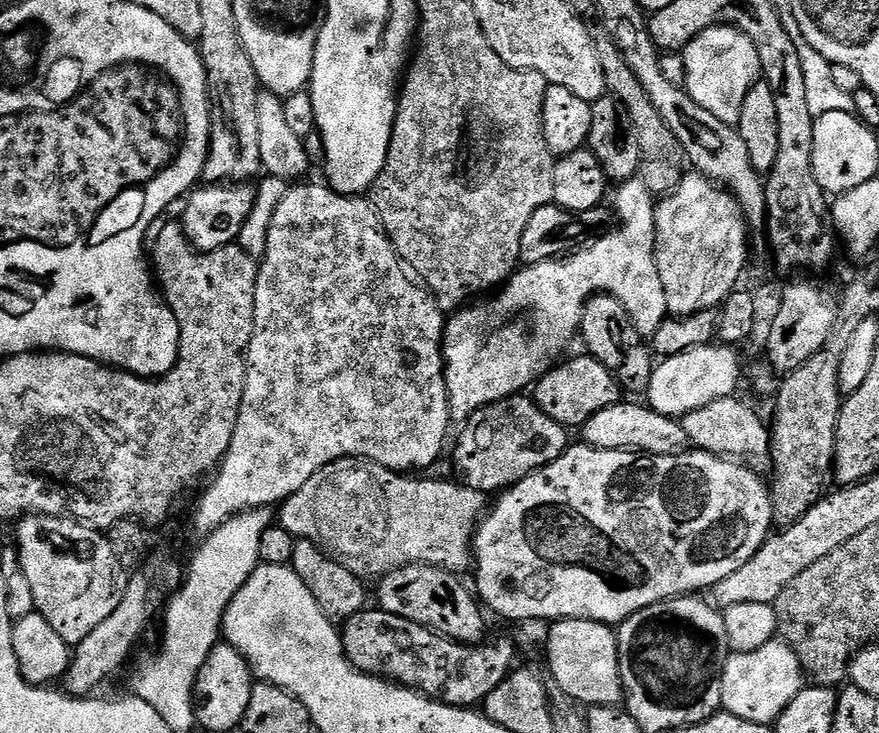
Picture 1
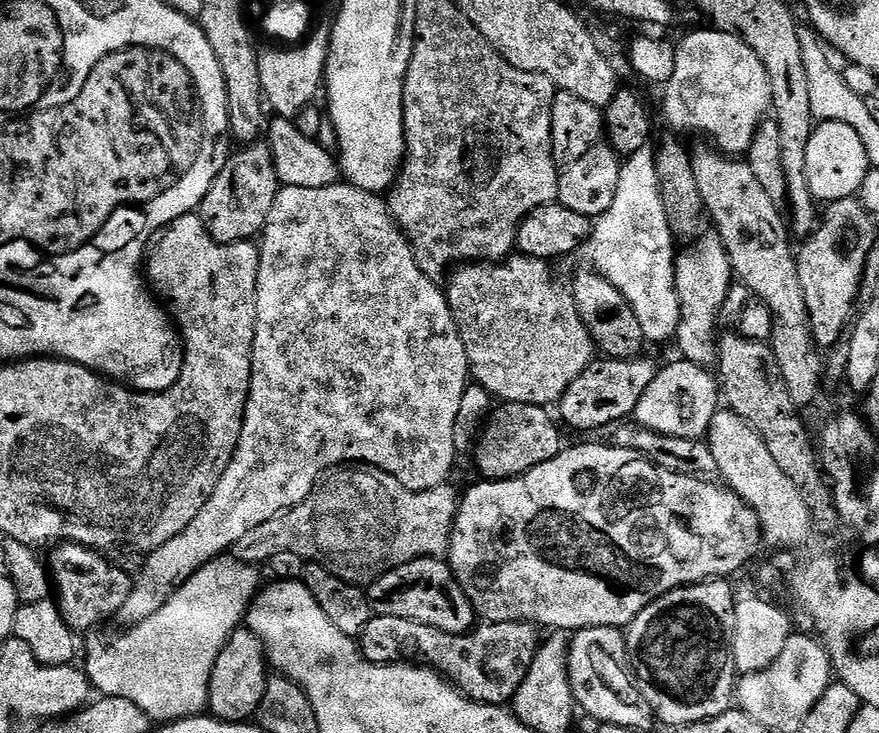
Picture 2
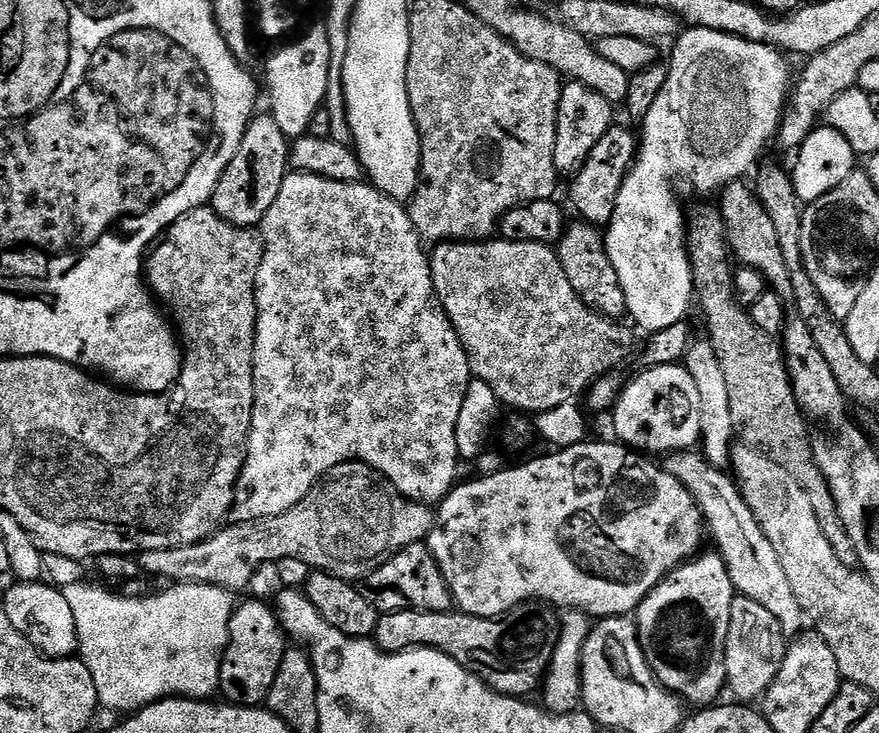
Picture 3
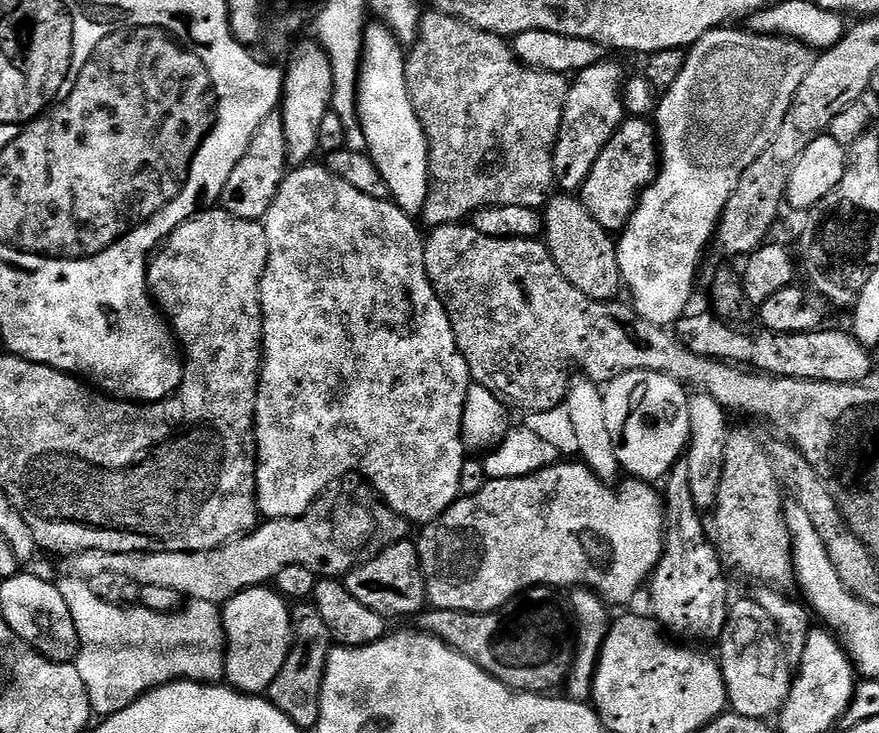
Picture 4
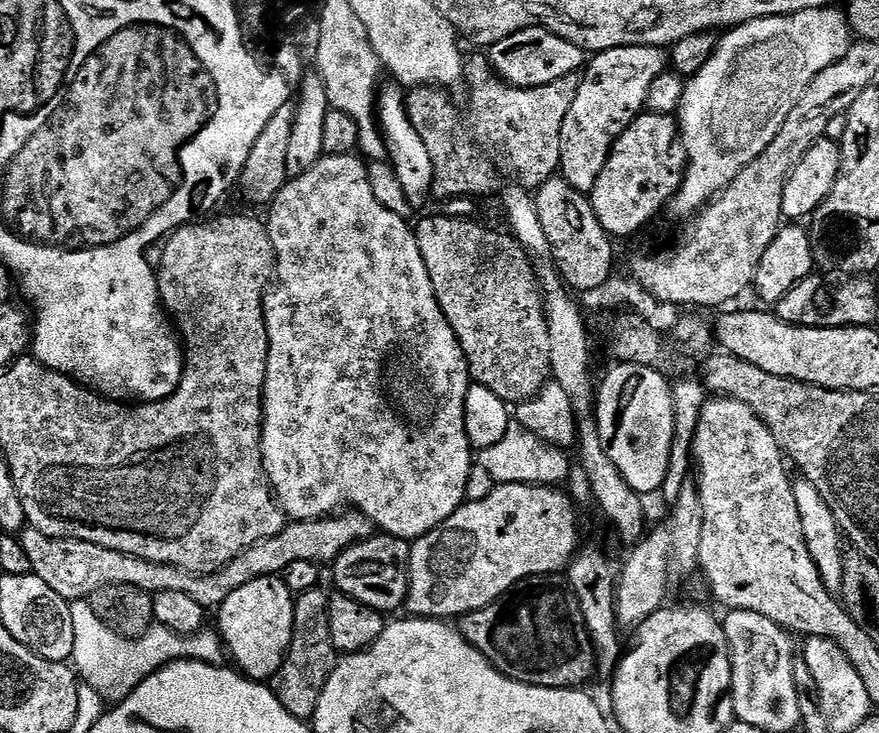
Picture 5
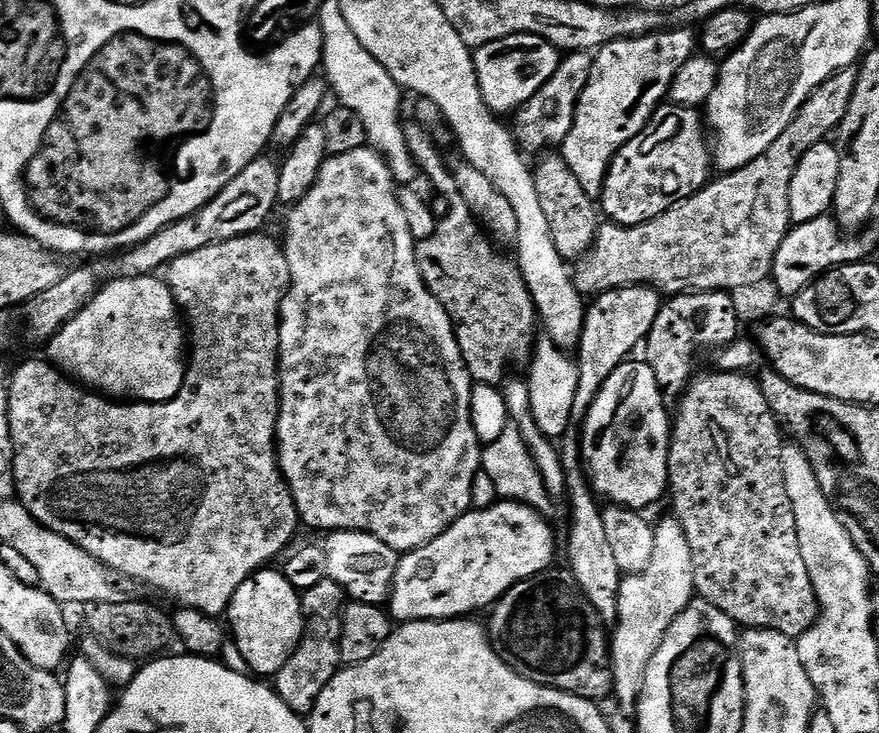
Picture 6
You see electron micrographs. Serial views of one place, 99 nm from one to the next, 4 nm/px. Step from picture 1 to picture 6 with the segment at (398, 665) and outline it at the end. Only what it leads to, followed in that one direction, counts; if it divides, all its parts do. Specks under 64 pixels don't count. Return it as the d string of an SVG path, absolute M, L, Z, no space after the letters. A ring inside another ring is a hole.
M556 566L540 572L528 580L515 584L490 609L492 617L486 620L486 631L497 654L522 678L544 688L557 688L583 700L601 702L613 695L612 649L609 629L600 621L600 615L582 594L574 574L567 567Z

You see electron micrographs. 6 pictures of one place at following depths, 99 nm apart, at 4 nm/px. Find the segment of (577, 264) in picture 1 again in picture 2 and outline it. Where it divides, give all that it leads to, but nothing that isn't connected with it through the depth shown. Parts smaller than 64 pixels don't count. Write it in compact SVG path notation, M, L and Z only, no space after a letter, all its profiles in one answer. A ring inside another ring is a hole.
M651 147L623 161L618 178L618 194L614 206L595 221L592 237L583 245L587 263L600 272L630 302L638 314L645 341L671 341L678 330L680 303L676 289L677 241L668 224L668 215L658 186L656 154Z

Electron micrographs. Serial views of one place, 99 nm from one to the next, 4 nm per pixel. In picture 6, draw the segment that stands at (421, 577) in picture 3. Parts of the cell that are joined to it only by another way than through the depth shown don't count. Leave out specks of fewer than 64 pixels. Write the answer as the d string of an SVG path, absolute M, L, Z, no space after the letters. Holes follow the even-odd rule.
M329 532L323 539L328 579L338 582L349 601L383 605L392 594L392 583L401 553L374 538L374 534L365 532Z

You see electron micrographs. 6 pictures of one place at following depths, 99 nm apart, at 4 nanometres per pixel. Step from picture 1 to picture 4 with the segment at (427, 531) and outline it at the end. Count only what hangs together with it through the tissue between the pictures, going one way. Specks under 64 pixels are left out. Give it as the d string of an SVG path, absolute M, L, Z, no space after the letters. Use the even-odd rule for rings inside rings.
M363 478L335 481L298 518L265 519L251 532L237 536L221 548L209 552L103 552L90 550L67 561L73 577L92 581L98 574L114 570L127 574L145 589L161 588L177 592L189 601L201 600L225 605L242 590L258 588L275 581L278 570L285 566L306 566L320 578L343 578L360 564L370 562L382 550L400 540L409 539L409 521L403 520L377 496L371 484Z

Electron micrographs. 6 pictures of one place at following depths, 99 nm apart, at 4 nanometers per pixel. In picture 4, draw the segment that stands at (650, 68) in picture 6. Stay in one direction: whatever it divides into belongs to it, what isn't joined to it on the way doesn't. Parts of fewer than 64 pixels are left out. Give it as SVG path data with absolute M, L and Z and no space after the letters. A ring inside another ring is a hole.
M605 58L600 63L575 73L574 79L569 83L566 106L562 110L562 126L552 155L552 179L561 193L579 193L586 178L590 178L590 170L594 170L594 162L598 162L598 154L606 150L606 142L610 142L612 135L624 123L625 79L626 72L611 58Z

